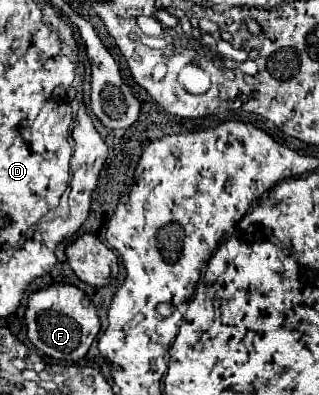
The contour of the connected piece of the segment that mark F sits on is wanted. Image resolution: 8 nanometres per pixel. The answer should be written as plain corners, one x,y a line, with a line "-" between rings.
50,284
44,290
38,290
30,296
26,308
26,326
30,342
48,358
78,362
82,360
94,338
100,332
100,318
96,314
96,306
90,298
72,284

